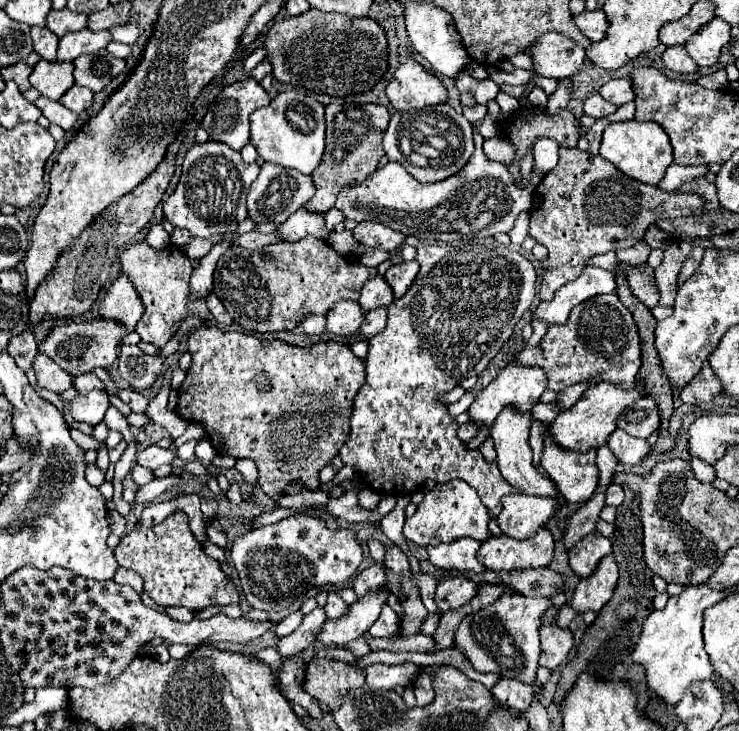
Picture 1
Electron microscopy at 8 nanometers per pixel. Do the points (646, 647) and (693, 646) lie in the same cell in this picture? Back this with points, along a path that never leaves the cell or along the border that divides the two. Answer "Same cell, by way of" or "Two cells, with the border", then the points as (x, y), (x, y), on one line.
Same cell, by way of (697, 641)

